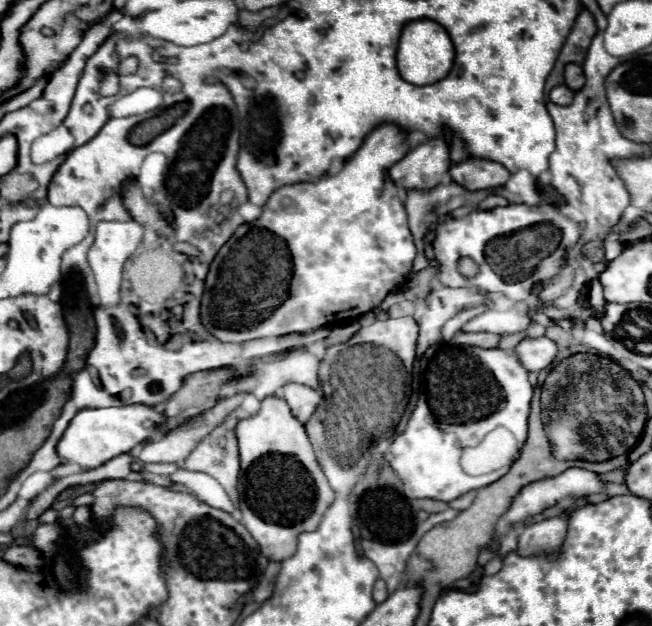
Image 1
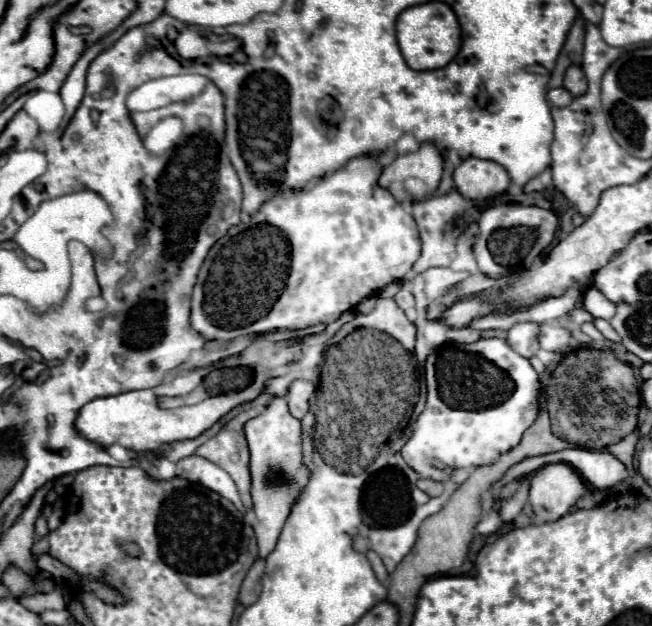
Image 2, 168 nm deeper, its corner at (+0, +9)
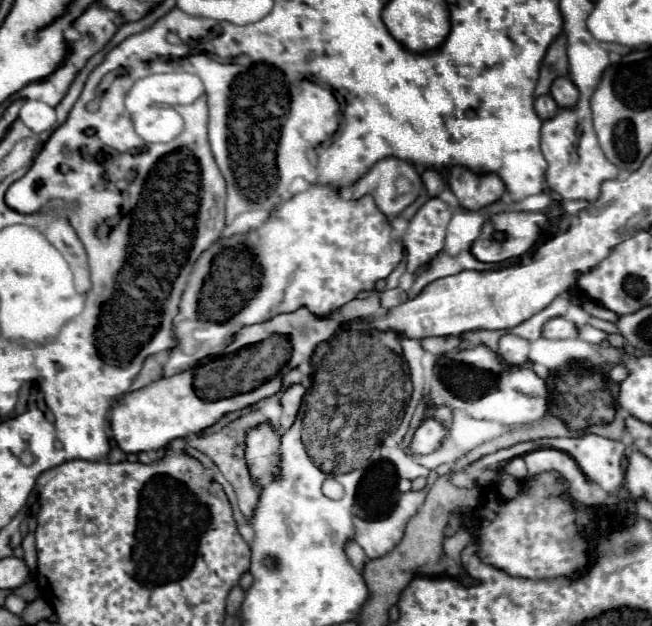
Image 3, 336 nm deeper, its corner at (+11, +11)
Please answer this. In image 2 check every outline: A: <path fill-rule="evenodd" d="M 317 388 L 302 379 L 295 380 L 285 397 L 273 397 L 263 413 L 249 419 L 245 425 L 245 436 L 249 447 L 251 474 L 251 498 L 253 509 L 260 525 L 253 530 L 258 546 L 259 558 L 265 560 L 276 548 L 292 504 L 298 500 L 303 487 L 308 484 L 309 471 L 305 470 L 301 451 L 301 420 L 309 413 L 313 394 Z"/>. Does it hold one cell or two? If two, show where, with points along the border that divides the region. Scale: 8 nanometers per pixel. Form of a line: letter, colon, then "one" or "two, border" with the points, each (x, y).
A: two, border (285, 397), (288, 410), (300, 420)

